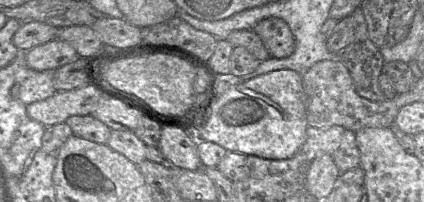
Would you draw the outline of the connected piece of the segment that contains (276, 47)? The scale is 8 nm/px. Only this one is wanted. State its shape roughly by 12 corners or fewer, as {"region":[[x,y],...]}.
{"region":[[280,18],[263,19],[252,30],[273,58],[287,58],[295,38]]}

